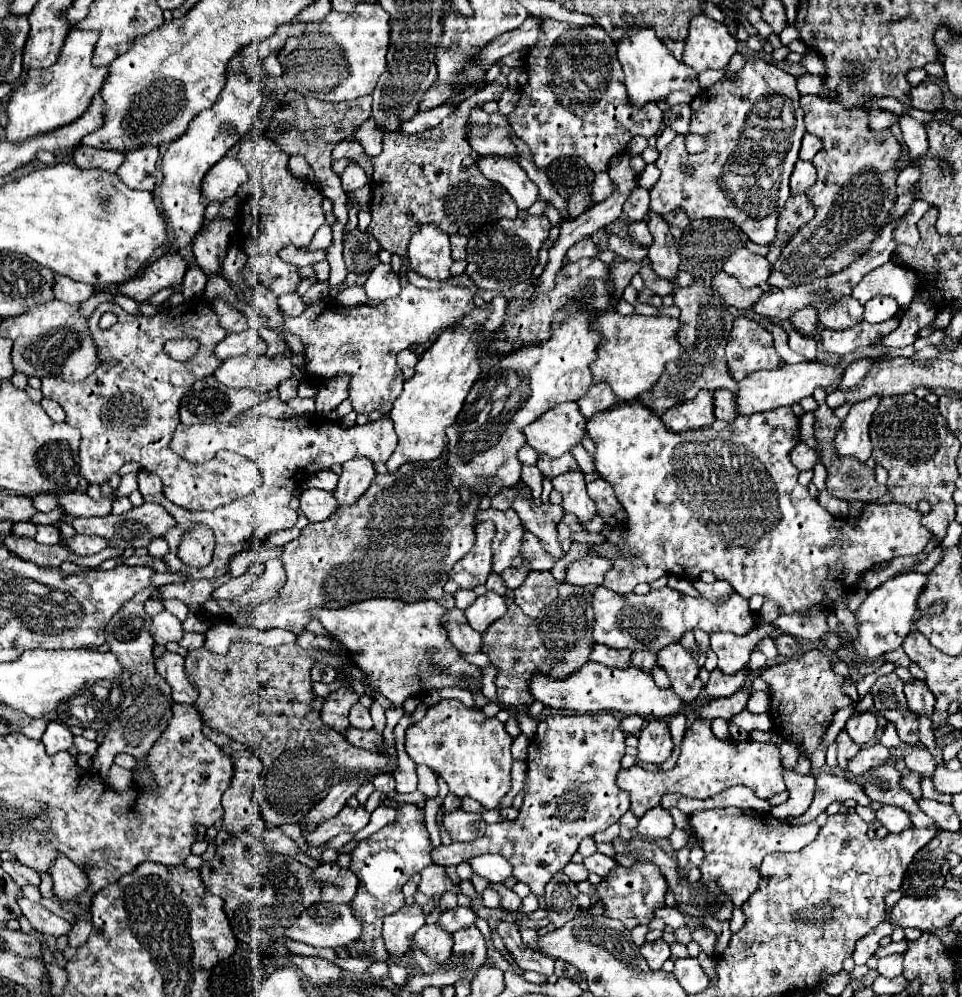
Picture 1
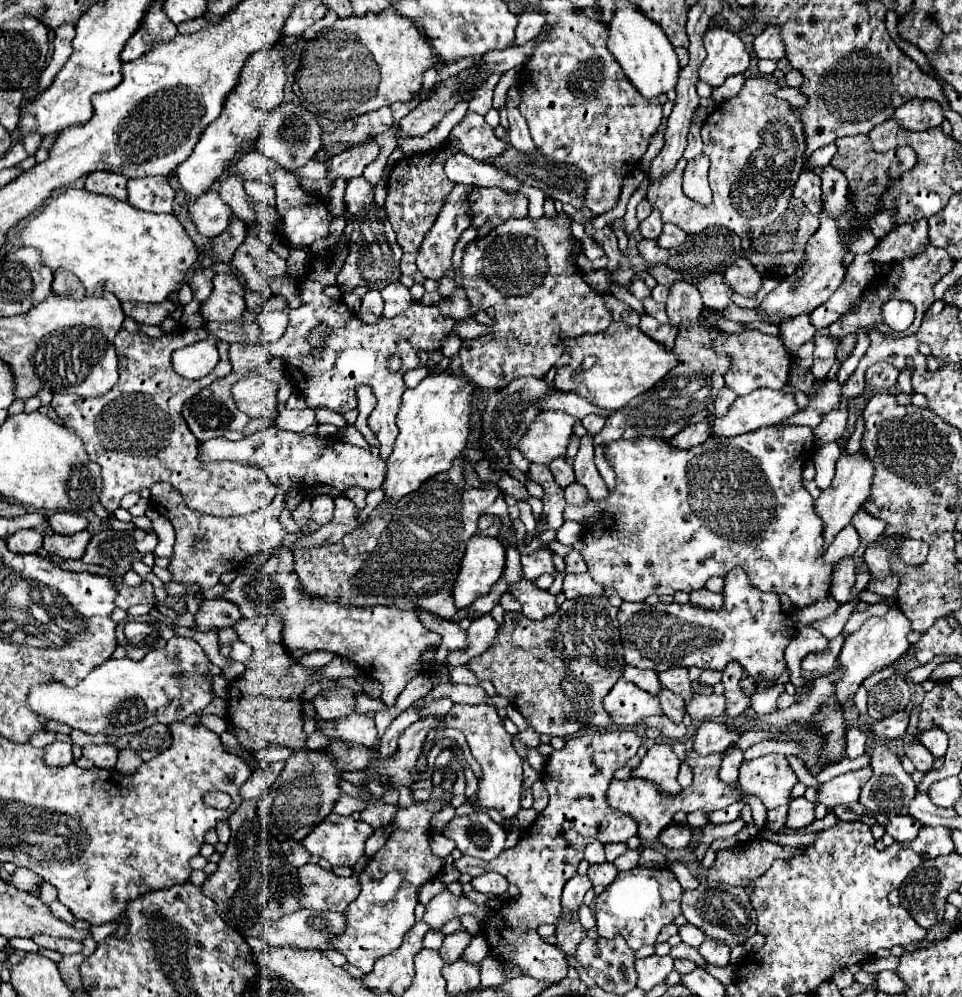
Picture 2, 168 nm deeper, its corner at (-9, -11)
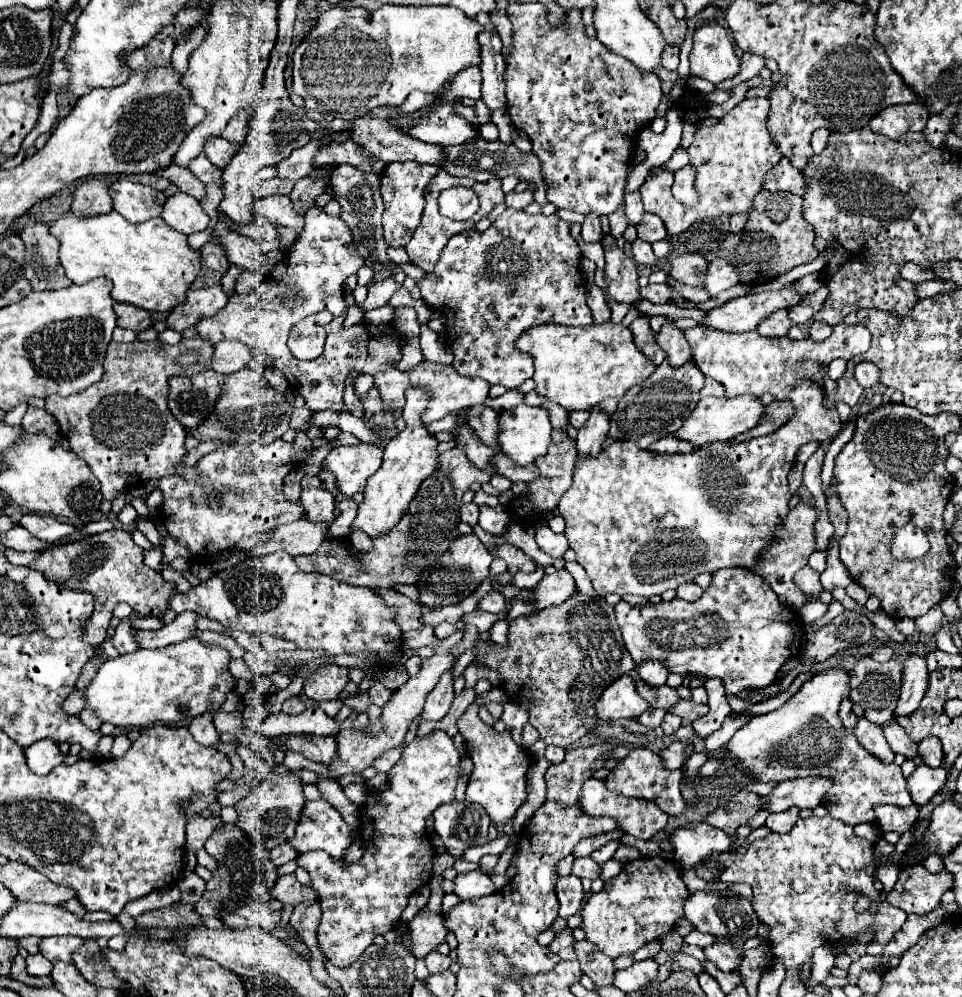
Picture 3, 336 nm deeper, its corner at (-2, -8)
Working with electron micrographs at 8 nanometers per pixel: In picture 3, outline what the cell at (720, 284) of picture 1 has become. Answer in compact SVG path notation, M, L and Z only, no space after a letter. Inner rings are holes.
M681 254L671 262L671 272L677 282L703 290L703 278L707 276L707 260L701 254Z

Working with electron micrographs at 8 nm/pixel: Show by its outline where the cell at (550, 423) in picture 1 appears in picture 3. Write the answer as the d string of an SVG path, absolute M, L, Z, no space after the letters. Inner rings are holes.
M515 406L499 416L499 444L505 456L525 466L545 456L551 444L549 412L541 406Z

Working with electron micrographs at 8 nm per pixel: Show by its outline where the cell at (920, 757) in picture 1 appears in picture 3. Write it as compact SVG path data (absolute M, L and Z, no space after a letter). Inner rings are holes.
M897 722L887 724L883 730L885 730L885 738L887 738L887 742L895 754L903 754L909 760L913 760L919 754L917 744L907 736L907 732Z

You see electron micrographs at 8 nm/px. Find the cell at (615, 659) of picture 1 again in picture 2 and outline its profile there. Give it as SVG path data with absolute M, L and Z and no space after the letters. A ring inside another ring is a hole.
M628 665L626 671L624 671L624 677L626 677L626 681L636 683L640 689L644 689L652 695L658 695L660 689L662 689L662 683L658 681L658 675L650 669L638 669L638 667Z

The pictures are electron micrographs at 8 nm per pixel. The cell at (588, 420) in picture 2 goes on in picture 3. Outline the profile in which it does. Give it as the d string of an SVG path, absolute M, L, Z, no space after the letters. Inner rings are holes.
M573 410L573 412L569 412L569 422L571 422L571 426L579 430L579 428L587 422L589 414L591 414L589 410Z

